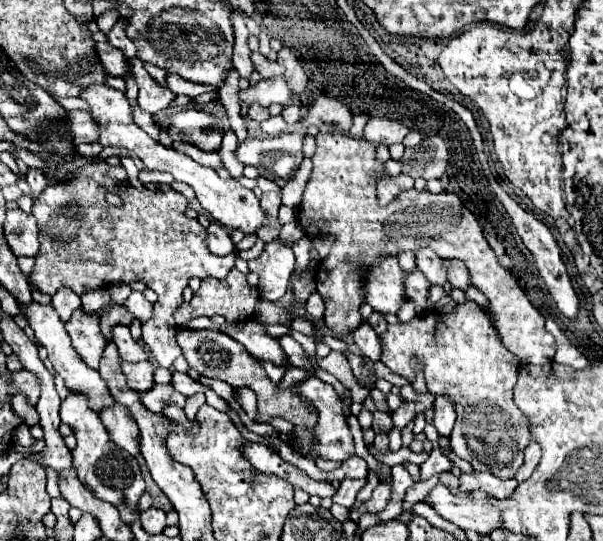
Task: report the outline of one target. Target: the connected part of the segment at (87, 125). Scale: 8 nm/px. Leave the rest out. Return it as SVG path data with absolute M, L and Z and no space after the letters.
M68 111L68 127L74 135L74 145L98 141L98 125L88 111Z

